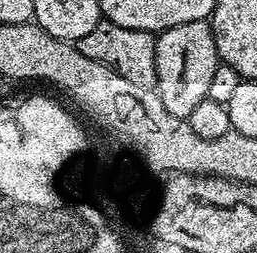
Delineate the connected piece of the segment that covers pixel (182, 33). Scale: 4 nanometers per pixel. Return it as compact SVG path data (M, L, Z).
M209 21L183 23L165 30L157 37L155 47L155 67L157 68L157 94L161 97L163 107L171 111L171 115L186 119L203 103L211 91L211 78L219 64L217 49L208 40L193 41L193 33L210 32Z

